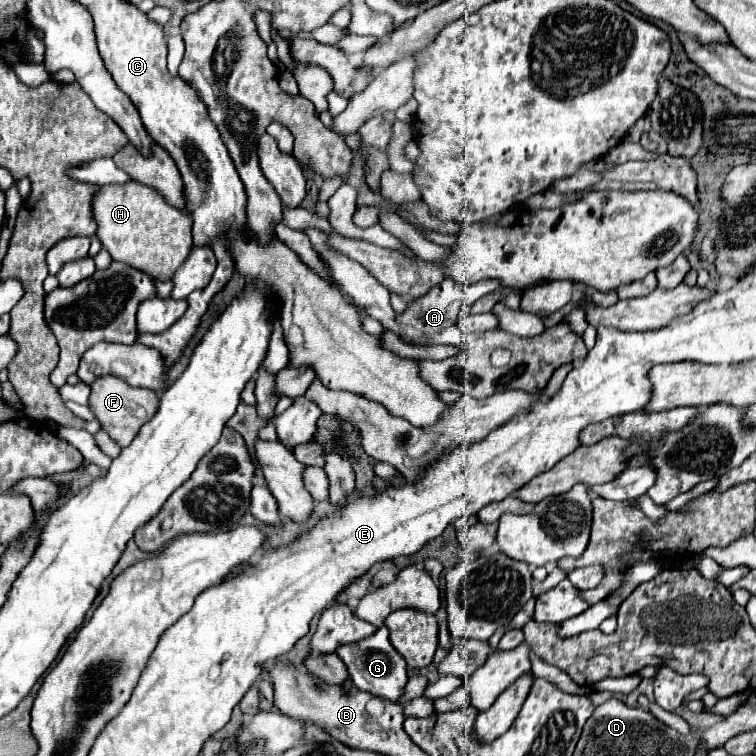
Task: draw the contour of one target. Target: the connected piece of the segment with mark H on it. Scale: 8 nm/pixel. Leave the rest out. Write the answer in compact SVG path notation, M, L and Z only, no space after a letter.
M139 182L123 186L99 186L95 194L93 214L97 222L95 236L113 260L143 270L155 280L171 280L171 274L185 262L193 248L191 218L179 208L167 204L161 194Z

